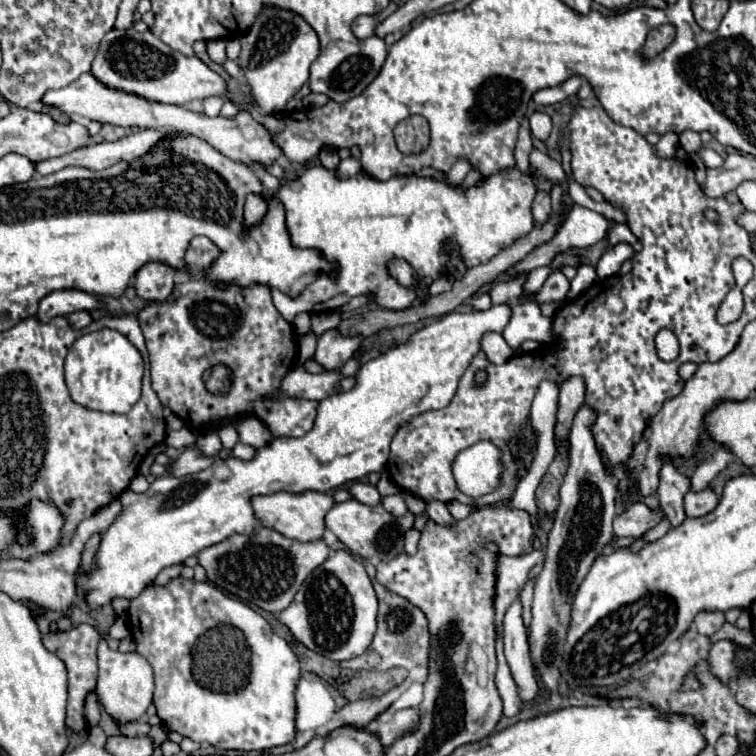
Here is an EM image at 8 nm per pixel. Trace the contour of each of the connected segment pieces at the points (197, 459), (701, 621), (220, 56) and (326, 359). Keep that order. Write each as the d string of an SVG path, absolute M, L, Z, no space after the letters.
M190 446L172 462L172 474L178 478L186 476L186 474L194 474L194 472L208 468L212 462L214 462L214 458L204 458L194 446Z
M704 612L704 614L698 614L698 616L694 618L696 630L698 630L700 634L704 634L704 636L712 636L716 630L720 630L722 624L724 624L724 614L722 614L722 612L716 612L716 614Z
M224 38L210 40L208 42L208 54L216 64L222 64L226 60L226 40Z
M328 330L318 338L318 348L314 354L314 360L326 370L326 372L338 372L346 360L354 356L358 350L362 338L340 338L336 330Z

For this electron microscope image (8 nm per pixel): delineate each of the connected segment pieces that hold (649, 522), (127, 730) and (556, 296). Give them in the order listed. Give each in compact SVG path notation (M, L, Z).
M634 502L634 504L628 504L614 518L614 534L640 538L642 534L646 534L646 530L654 528L662 518L664 518L662 510L650 510L642 502Z
M126 722L126 724L118 724L118 728L124 736L144 736L150 732L150 724L144 722Z
M554 270L554 272L546 278L542 290L540 290L532 300L538 302L538 304L544 304L544 302L558 302L558 300L564 300L564 298L566 298L568 288L570 288L568 278L566 278L560 270Z

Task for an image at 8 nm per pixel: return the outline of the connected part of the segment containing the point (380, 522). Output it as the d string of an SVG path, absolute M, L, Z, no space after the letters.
M346 500L336 504L326 514L326 528L336 534L336 538L356 556L360 558L380 558L382 562L390 562L398 554L404 552L404 534L414 526L414 514L408 512L406 516L394 516L384 510L382 504L366 506L358 500Z

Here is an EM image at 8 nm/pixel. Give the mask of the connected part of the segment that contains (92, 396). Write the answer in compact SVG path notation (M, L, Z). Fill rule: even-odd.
M104 328L80 336L66 356L66 384L80 406L100 412L128 412L140 398L144 362L140 352L120 332Z

